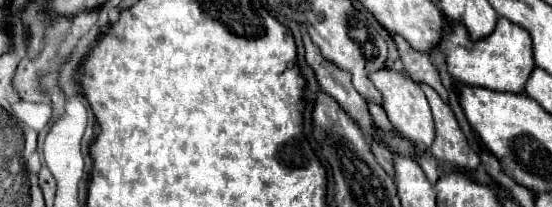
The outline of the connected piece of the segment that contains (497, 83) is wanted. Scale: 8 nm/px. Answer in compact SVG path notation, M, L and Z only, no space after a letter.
M445 18L445 30L437 48L443 52L447 70L457 82L483 86L497 92L523 92L523 86L535 68L529 32L507 18L497 18L495 30L479 40L471 40L465 26Z

